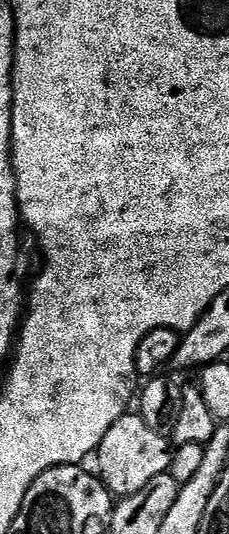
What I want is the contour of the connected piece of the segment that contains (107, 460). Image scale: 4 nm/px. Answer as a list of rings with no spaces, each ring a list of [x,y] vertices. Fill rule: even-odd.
[[[127,412],[122,418],[115,420],[111,428],[107,428],[107,436],[103,436],[95,451],[96,458],[95,470],[101,483],[109,489],[110,494],[123,499],[139,492],[139,488],[144,488],[151,480],[155,480],[155,476],[170,473],[173,455],[170,439],[166,435],[150,428],[141,419],[140,413]]]

